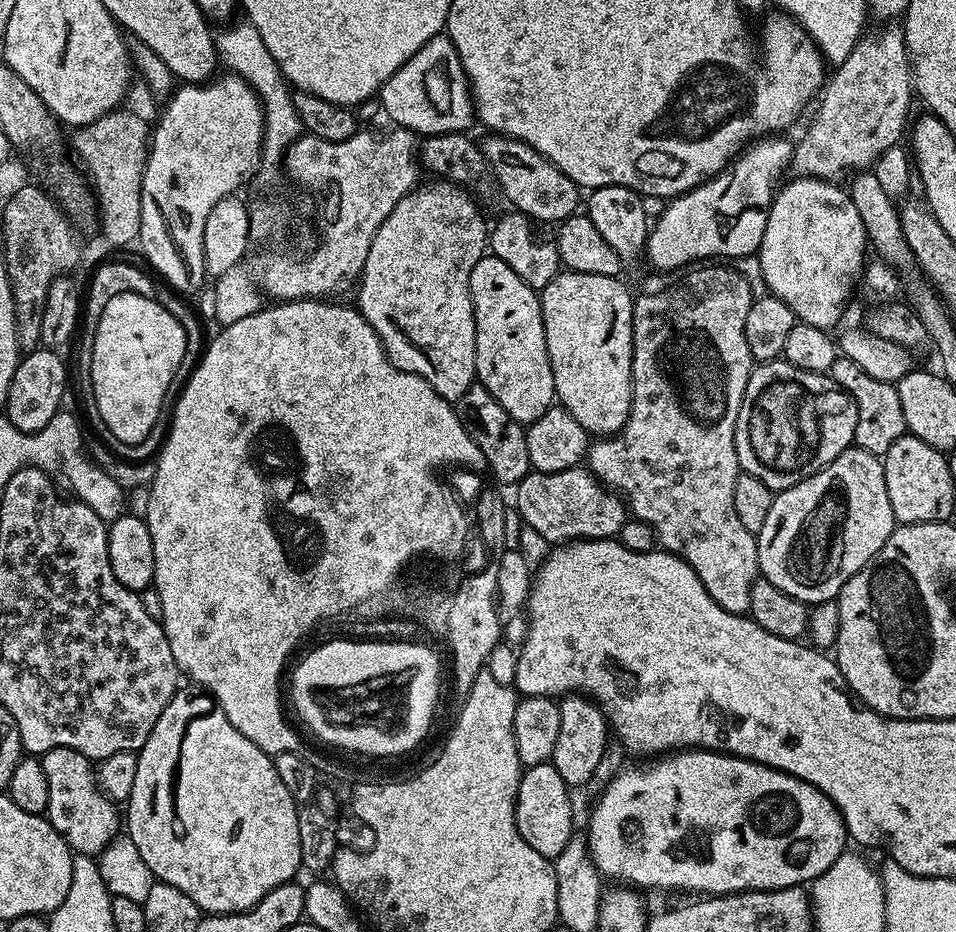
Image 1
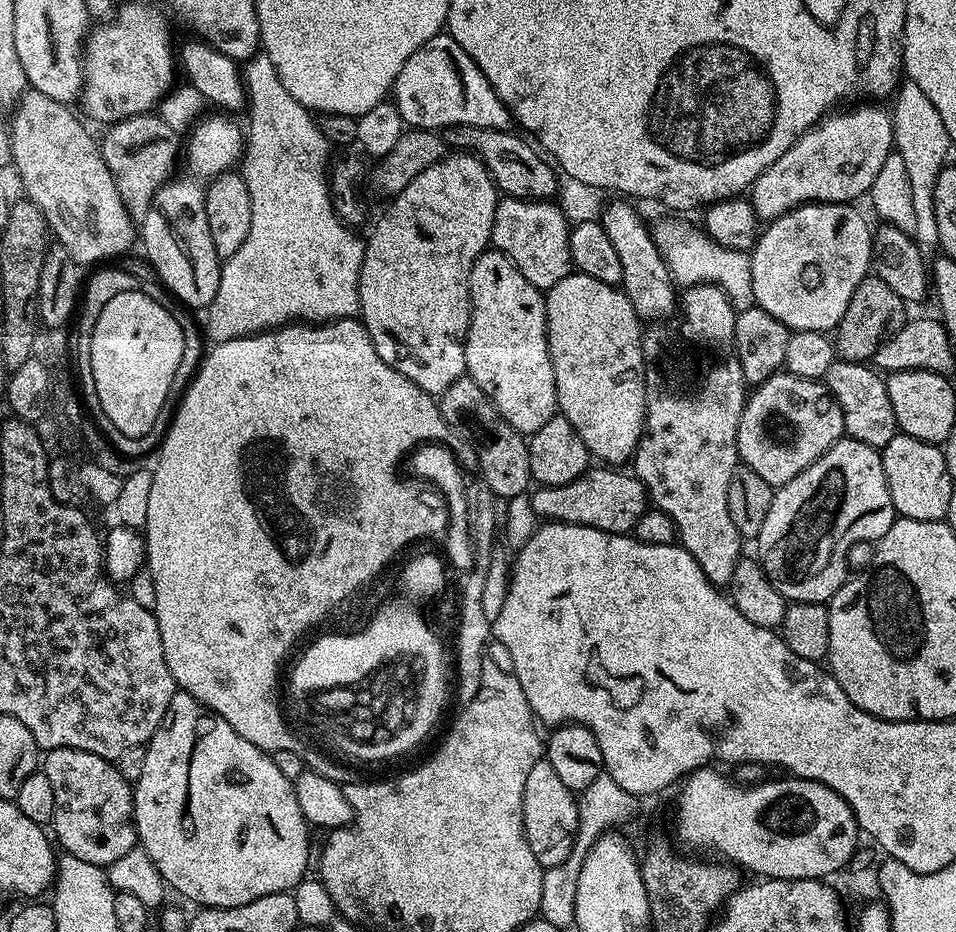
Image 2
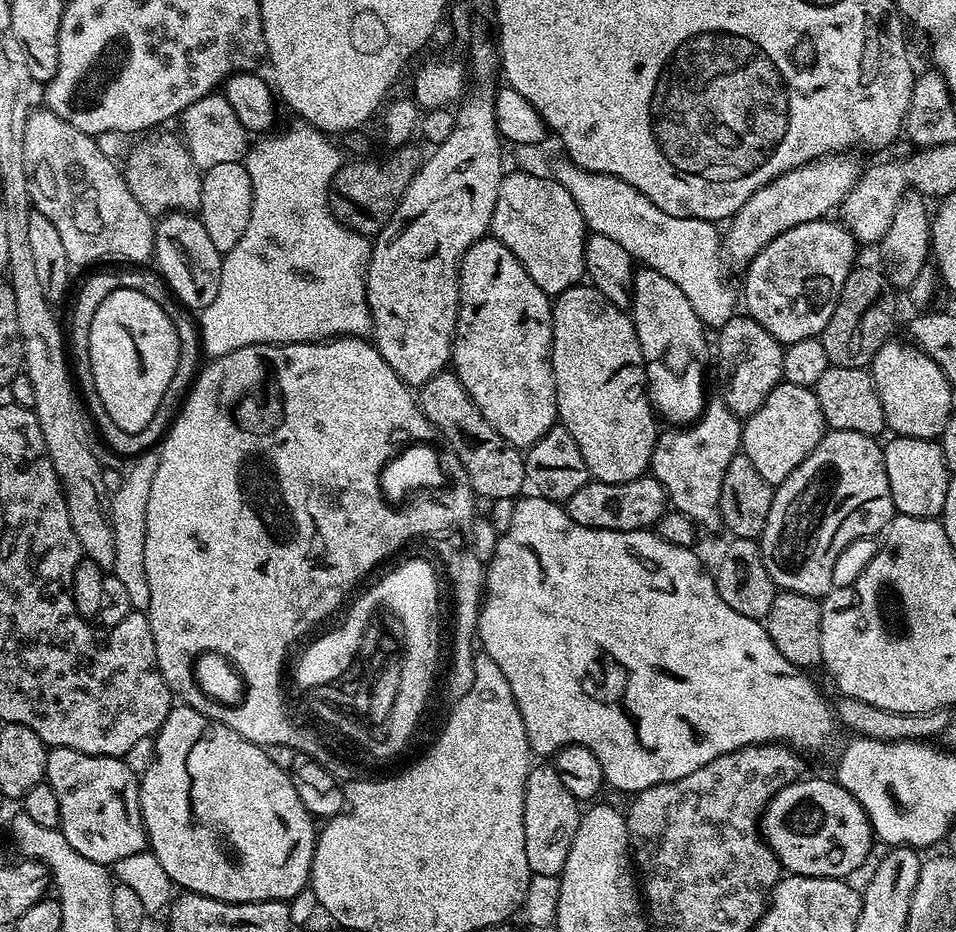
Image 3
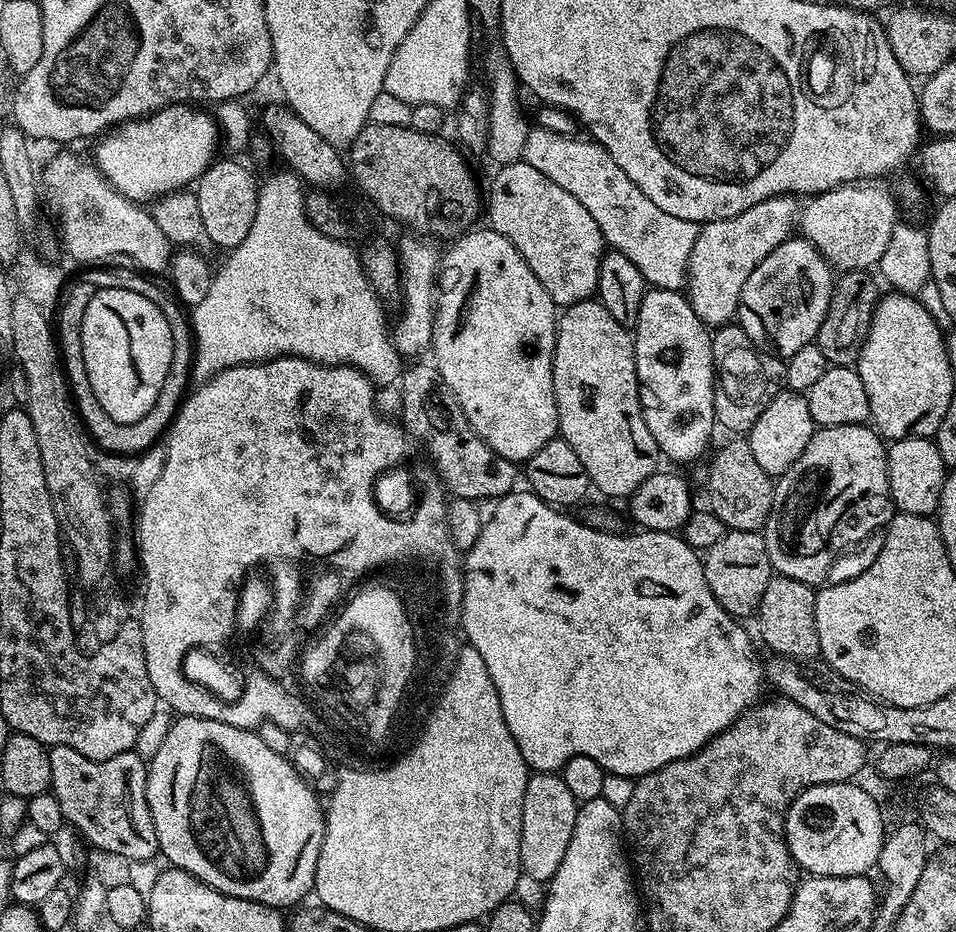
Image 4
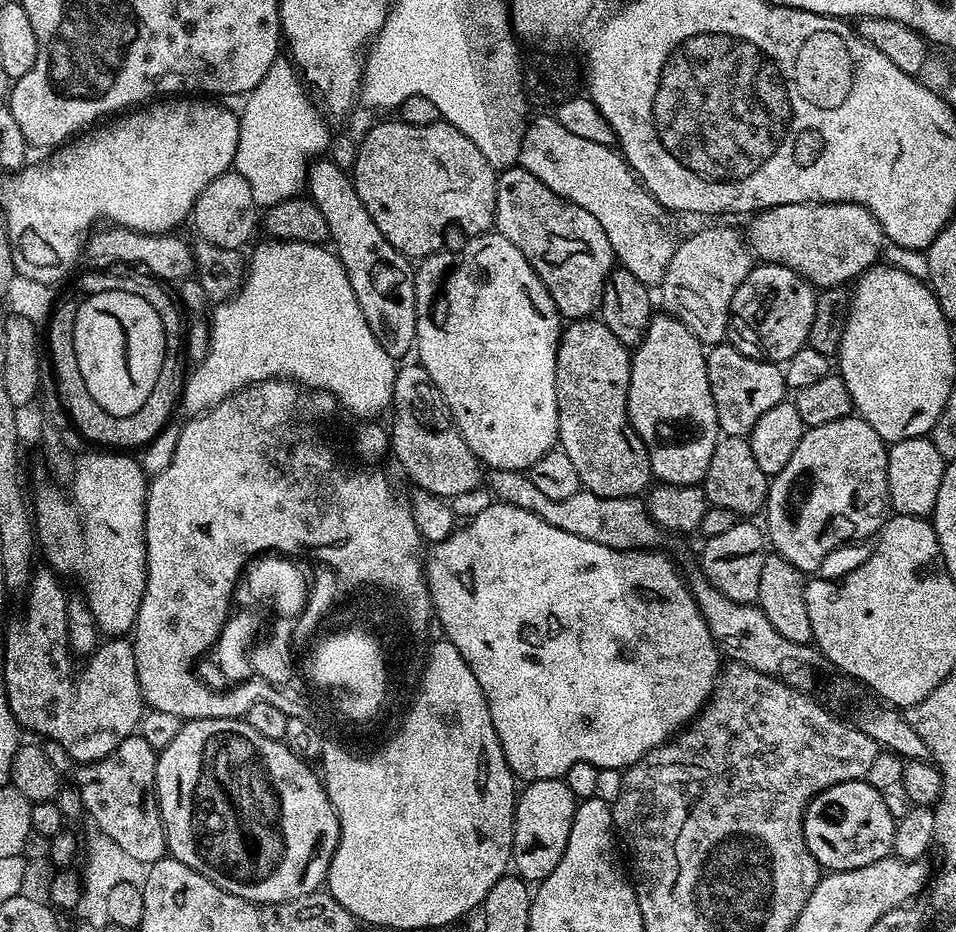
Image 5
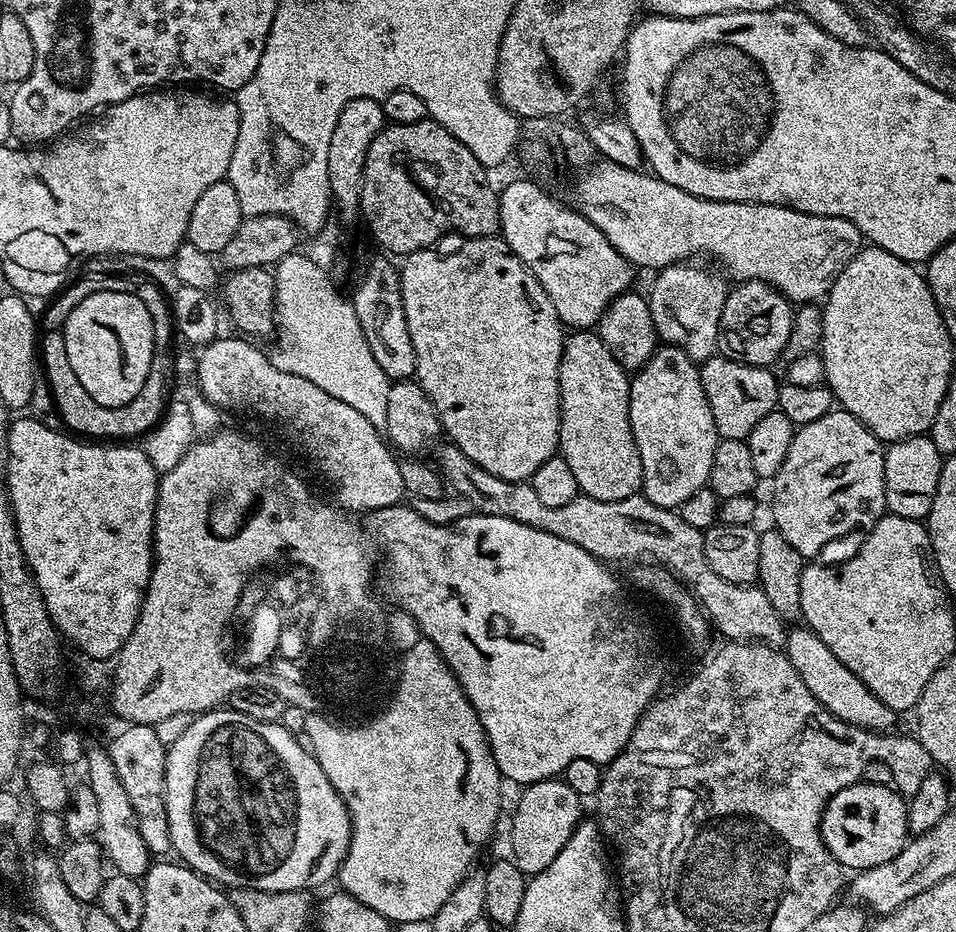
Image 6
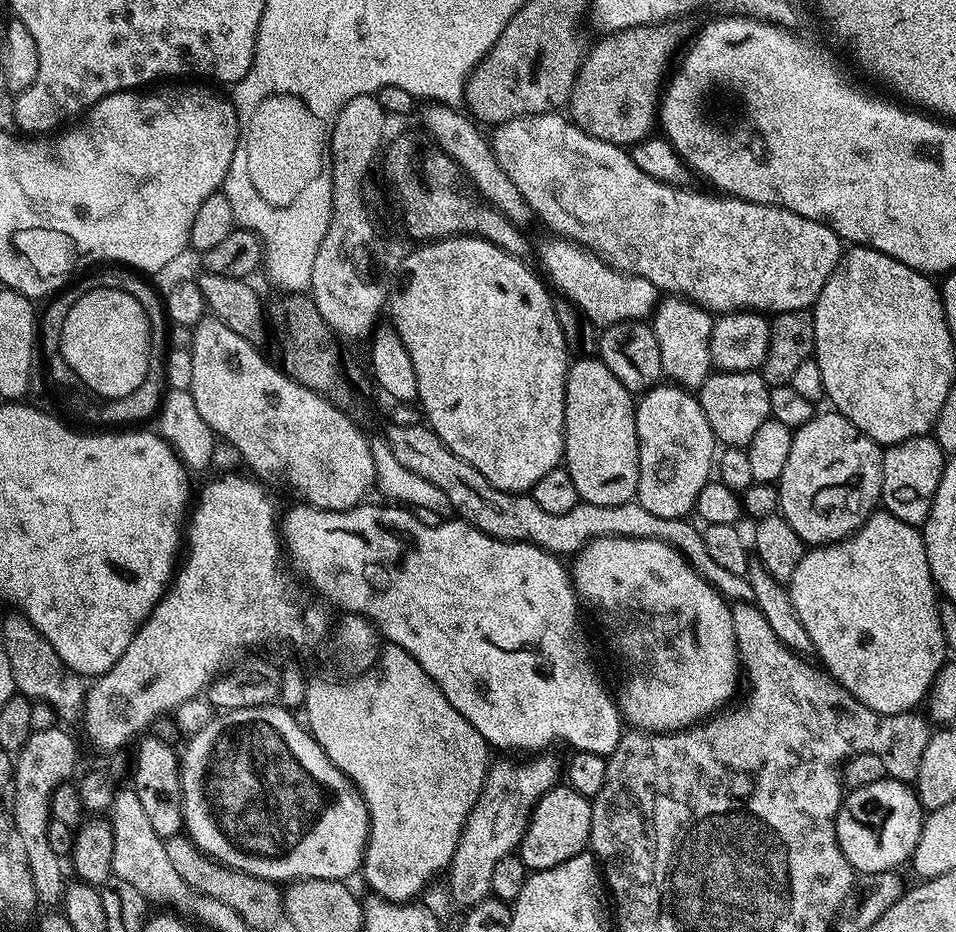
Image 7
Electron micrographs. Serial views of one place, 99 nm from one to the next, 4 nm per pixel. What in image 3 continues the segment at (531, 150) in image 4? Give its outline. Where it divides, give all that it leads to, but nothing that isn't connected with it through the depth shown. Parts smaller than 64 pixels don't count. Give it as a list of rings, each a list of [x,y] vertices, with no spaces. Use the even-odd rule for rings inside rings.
[[[566,158],[560,160],[555,170],[552,170],[553,177],[570,192],[575,204],[582,212],[585,227],[593,235],[605,234],[606,238],[621,243],[635,261],[650,269],[658,270],[660,274],[670,279],[670,282],[674,282],[686,295],[690,306],[693,307],[699,320],[707,329],[719,330],[736,314],[738,292],[737,289],[735,292],[733,286],[723,278],[722,234],[720,230],[717,230],[719,227],[713,221],[678,218],[676,215],[666,214],[664,210],[659,210],[654,202],[650,202],[641,191],[630,186],[629,183],[622,182],[621,179],[613,176],[602,175],[600,172],[584,171]]]

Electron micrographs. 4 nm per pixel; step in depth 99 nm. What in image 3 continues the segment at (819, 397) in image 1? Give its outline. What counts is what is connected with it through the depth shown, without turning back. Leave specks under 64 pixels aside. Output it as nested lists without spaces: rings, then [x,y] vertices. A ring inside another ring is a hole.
[[[787,382],[777,384],[754,415],[742,424],[742,452],[754,462],[758,474],[774,486],[784,481],[818,446],[826,425],[822,406],[818,406],[815,391]]]

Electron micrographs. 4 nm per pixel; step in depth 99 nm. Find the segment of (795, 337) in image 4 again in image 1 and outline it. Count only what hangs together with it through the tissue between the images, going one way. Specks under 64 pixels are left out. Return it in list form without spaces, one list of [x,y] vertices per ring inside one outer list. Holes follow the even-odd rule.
[[[815,176],[792,178],[792,181],[790,181],[785,188],[783,185],[772,197],[772,209],[766,218],[766,234],[762,234],[762,242],[760,243],[760,251],[758,253],[761,272],[765,278],[767,291],[773,296],[782,298],[782,302],[786,302],[786,306],[790,306],[790,310],[794,310],[794,314],[799,323],[818,326],[819,328],[827,328],[829,330],[835,329],[835,324],[839,322],[840,315],[843,314],[844,307],[847,306],[848,299],[852,296],[852,287],[858,284],[858,281],[861,279],[862,273],[866,267],[864,247],[868,248],[870,244],[866,230],[862,226],[862,214],[858,214],[852,197],[848,195],[843,187],[839,188],[838,185],[839,183],[831,180],[817,180]]]

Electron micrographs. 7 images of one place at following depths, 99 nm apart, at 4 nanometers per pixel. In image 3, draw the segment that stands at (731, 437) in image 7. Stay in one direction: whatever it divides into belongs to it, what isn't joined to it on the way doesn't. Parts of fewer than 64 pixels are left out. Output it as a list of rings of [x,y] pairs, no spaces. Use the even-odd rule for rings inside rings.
[[[735,314],[730,318],[725,325],[718,330],[718,336],[720,336],[720,341],[714,344],[714,352],[716,348],[716,360],[720,363],[720,372],[724,375],[724,393],[722,393],[722,399],[724,405],[730,409],[736,416],[741,418],[747,418],[755,414],[758,409],[762,406],[762,402],[766,402],[766,398],[775,390],[777,384],[784,380],[784,371],[782,370],[782,358],[784,357],[785,345],[779,344],[777,340],[773,338],[770,334],[766,334],[766,330],[762,330],[762,326],[758,326],[758,322],[754,322],[752,317],[747,314]]]

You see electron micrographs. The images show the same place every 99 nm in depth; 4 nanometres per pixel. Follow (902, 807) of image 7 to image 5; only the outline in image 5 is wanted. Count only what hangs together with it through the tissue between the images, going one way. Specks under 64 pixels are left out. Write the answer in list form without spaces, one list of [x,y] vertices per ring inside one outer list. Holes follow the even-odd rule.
[[[851,780],[830,786],[819,792],[804,811],[804,837],[810,854],[820,863],[821,869],[828,872],[845,872],[858,866],[870,866],[892,852],[892,843],[896,833],[897,817],[888,809],[885,793],[870,786],[867,780]]]

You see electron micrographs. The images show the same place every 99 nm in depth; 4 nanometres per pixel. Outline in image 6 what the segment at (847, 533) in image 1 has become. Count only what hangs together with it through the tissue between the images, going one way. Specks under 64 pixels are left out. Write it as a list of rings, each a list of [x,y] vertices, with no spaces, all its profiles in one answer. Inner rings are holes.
[[[833,410],[822,414],[822,418],[818,418],[818,422],[799,425],[790,442],[790,450],[786,453],[786,462],[782,462],[782,470],[778,470],[778,474],[773,476],[770,481],[770,487],[772,487],[772,520],[776,523],[773,524],[775,531],[780,532],[782,538],[786,538],[786,542],[790,542],[790,546],[794,546],[794,550],[798,550],[798,554],[802,554],[806,558],[816,558],[819,557],[816,555],[827,544],[834,543],[839,536],[844,536],[847,532],[854,531],[855,528],[861,528],[861,530],[871,528],[886,512],[884,502],[884,449],[885,445],[865,424],[858,422],[858,418],[854,418],[854,414],[843,410]]]

